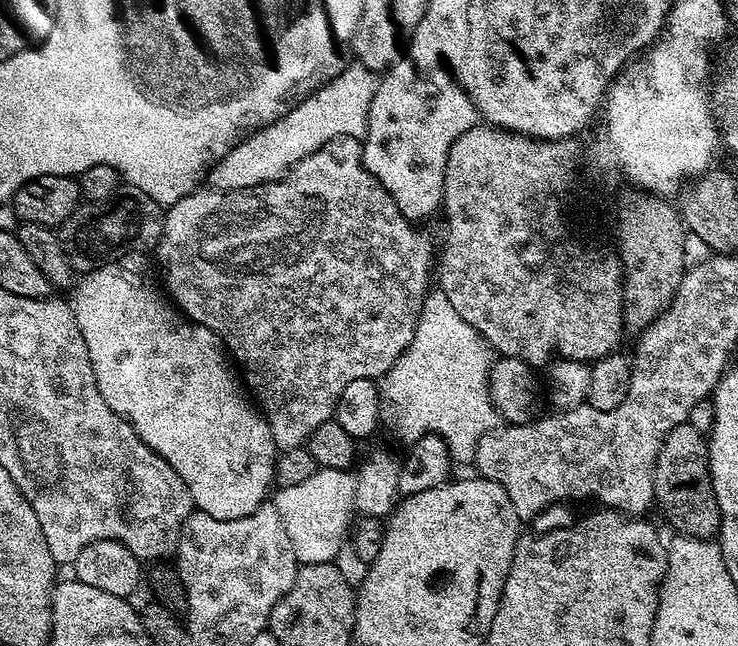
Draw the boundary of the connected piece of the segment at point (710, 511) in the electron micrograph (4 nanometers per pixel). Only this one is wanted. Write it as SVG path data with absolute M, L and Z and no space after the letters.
M679 424L666 434L662 450L658 450L656 472L652 475L652 495L655 503L660 504L664 516L684 536L693 536L696 542L711 540L720 531L720 507L714 498L714 486L708 469L708 440L705 433L699 432L691 424Z

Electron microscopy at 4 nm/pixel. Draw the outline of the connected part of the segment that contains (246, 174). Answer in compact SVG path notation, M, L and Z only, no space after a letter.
M352 62L349 68L341 67L323 90L317 90L293 104L280 120L272 120L264 128L245 135L241 144L234 146L226 158L212 167L211 187L219 188L222 192L233 192L259 184L271 184L295 168L302 158L326 146L326 142L339 136L363 137L368 127L368 111L377 83L377 73L362 63Z

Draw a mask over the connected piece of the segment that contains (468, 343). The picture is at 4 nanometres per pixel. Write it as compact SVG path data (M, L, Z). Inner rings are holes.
M439 290L432 291L425 295L416 331L406 344L408 349L393 359L392 368L382 377L382 396L387 403L389 400L400 408L396 420L405 441L429 434L440 436L448 441L453 461L472 462L476 459L478 442L498 424L488 389L494 353L484 337L462 319L460 309L450 306L450 298Z

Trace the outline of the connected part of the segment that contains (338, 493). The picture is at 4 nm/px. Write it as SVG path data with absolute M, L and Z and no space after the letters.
M317 467L316 472L306 478L306 482L298 486L286 486L275 493L274 503L282 518L282 526L286 526L286 538L290 538L290 546L294 546L297 565L331 564L337 559L336 555L343 544L345 547L350 532L355 493L356 477L351 471L321 467Z

